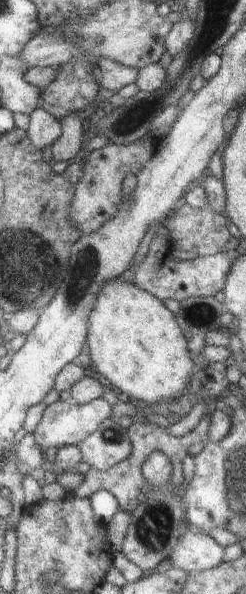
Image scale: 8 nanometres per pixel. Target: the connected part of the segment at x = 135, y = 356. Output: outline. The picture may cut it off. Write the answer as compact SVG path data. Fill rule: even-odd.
M128 274L114 277L102 287L95 303L94 309L88 317L88 335L86 337L88 351L93 361L93 368L100 375L104 375L115 389L119 390L122 397L131 397L138 403L160 403L166 399L175 399L180 396L182 389L192 377L192 367L196 359L188 351L188 342L174 314L164 305L160 299L151 293L134 285Z

